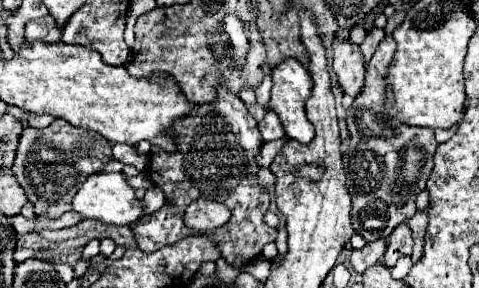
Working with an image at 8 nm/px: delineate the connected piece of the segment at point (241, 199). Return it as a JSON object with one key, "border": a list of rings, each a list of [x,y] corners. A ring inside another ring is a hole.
{"border":[[[219,85],[215,101],[195,107],[195,111],[191,111],[185,119],[181,117],[179,121],[175,121],[173,129],[167,129],[167,133],[171,133],[175,141],[175,151],[171,153],[171,157],[164,151],[151,154],[149,177],[153,175],[161,178],[157,181],[151,177],[157,187],[161,185],[159,189],[163,189],[163,183],[166,181],[174,182],[173,189],[163,189],[165,205],[159,211],[151,213],[145,223],[135,225],[133,231],[139,249],[145,253],[153,253],[165,245],[181,241],[187,235],[197,235],[189,227],[185,227],[183,213],[185,207],[193,200],[209,197],[219,203],[225,203],[231,209],[231,219],[223,227],[209,231],[207,235],[219,243],[219,251],[227,259],[227,263],[241,269],[261,253],[265,243],[275,241],[277,237],[277,229],[271,229],[263,223],[263,215],[269,209],[269,191],[263,189],[257,181],[259,167],[255,165],[255,157],[263,145],[257,121],[249,115],[245,103],[235,93]],[[167,161],[171,161],[171,165],[168,166]],[[255,247],[257,253],[249,253],[255,251]]]}

